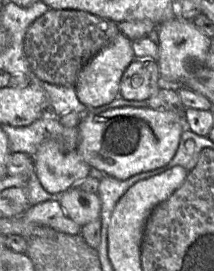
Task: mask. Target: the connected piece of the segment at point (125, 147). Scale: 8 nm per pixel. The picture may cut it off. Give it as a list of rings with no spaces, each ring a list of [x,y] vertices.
[[[120,107],[99,114],[82,115],[77,151],[91,167],[118,180],[167,165],[175,156],[186,129],[183,116],[150,108]]]

